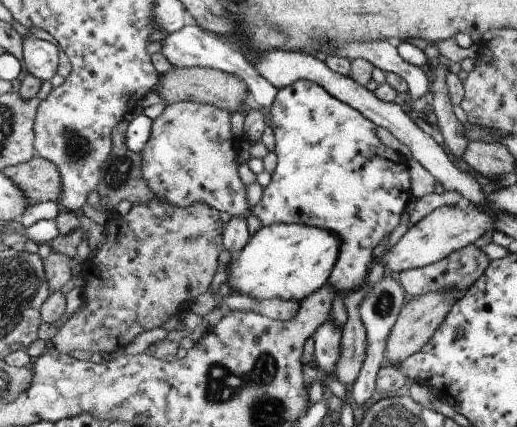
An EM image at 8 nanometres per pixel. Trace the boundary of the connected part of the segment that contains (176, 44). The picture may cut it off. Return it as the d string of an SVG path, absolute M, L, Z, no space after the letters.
M195 23L187 25L180 31L160 37L163 40L161 52L173 67L207 67L225 71L239 77L239 80L247 84L250 89L251 101L255 105L269 108L275 102L280 90L269 79L266 79L229 40L225 40L218 34L205 30Z

